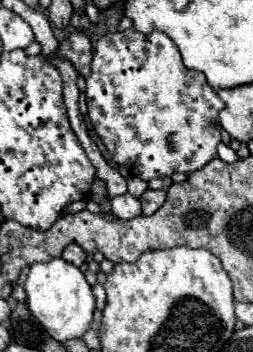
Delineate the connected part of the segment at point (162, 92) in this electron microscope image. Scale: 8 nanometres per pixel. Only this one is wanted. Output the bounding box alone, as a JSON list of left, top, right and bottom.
[84,28,224,182]

